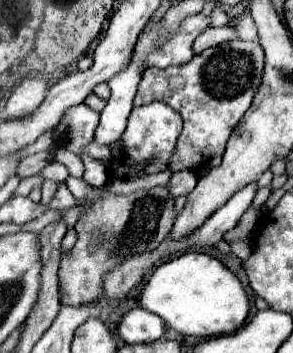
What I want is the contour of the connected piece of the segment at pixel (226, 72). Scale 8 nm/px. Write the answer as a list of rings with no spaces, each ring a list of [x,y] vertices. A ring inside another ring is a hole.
[[[234,39],[218,47],[206,49],[192,57],[186,65],[168,69],[146,69],[142,75],[134,105],[146,105],[152,101],[168,103],[184,121],[184,129],[178,137],[176,149],[170,157],[170,171],[198,171],[212,155],[222,155],[232,129],[238,125],[254,93],[262,81],[264,53],[258,41]]]

